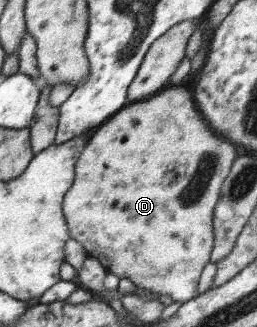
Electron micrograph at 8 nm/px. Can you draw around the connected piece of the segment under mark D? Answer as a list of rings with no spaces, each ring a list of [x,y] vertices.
[[[168,85],[167,88],[157,92],[149,98],[136,103],[125,105],[118,110],[108,121],[105,121],[93,132],[93,136],[85,142],[84,150],[75,165],[74,182],[66,193],[62,202],[63,214],[69,235],[82,244],[88,257],[95,258],[109,273],[116,274],[119,278],[129,278],[137,287],[144,288],[159,295],[170,296],[174,301],[189,302],[198,295],[198,286],[201,273],[205,265],[210,261],[210,255],[214,246],[213,217],[214,208],[221,195],[221,188],[233,163],[238,158],[237,150],[233,144],[213,136],[213,132],[207,128],[207,122],[203,113],[199,111],[192,94],[180,85]]]

